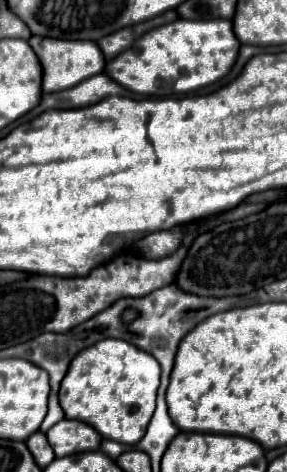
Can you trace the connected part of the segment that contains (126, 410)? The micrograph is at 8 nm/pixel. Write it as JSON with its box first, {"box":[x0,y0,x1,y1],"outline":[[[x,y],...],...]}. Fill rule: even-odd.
{"box":[59,339,161,445],"outline":[[[103,339],[71,361],[67,377],[61,381],[59,403],[67,419],[87,421],[105,439],[135,445],[143,439],[153,417],[159,375],[161,367],[147,351],[123,339]]]}

